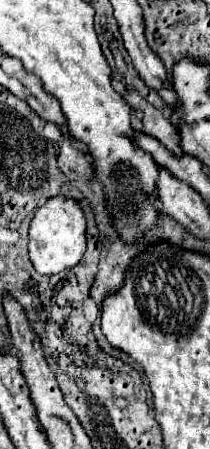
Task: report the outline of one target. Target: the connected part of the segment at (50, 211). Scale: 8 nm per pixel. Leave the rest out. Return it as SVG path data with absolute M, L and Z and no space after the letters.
M51 197L37 209L29 227L29 257L37 273L55 275L75 267L85 253L85 215L77 201L67 197Z

